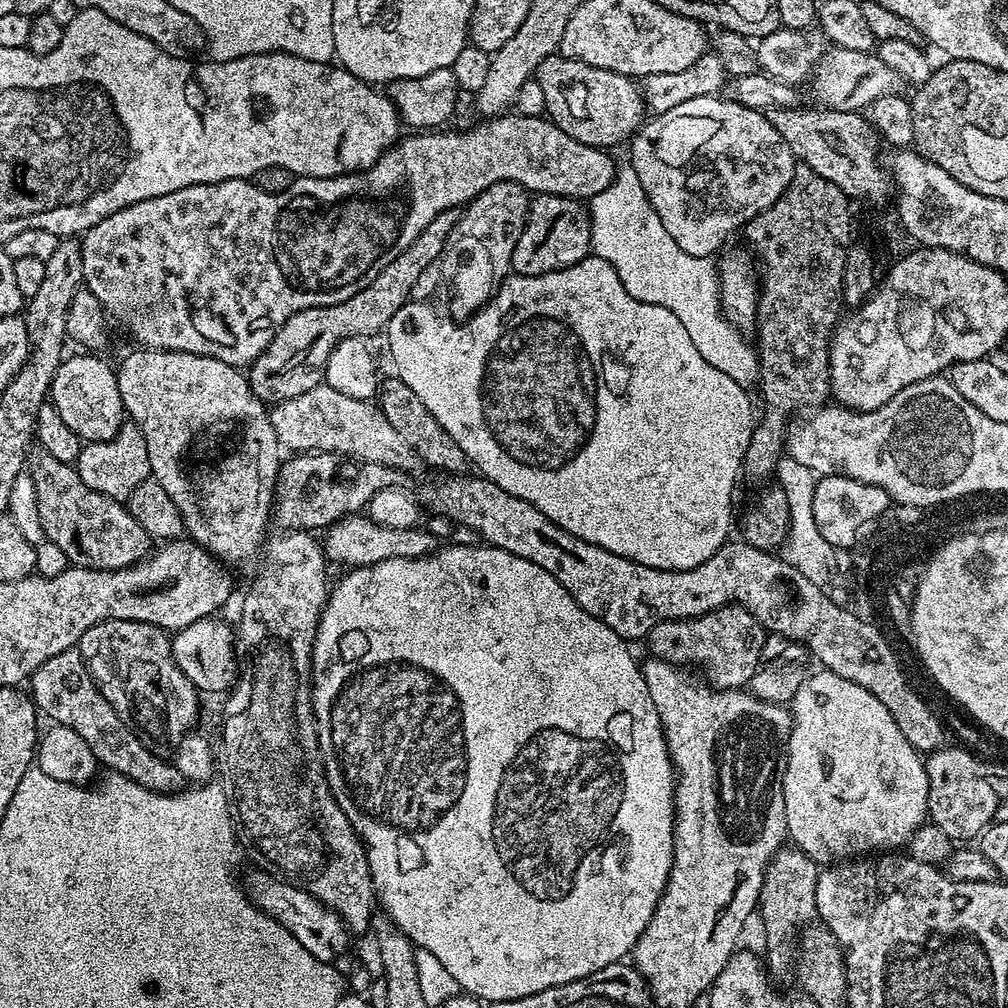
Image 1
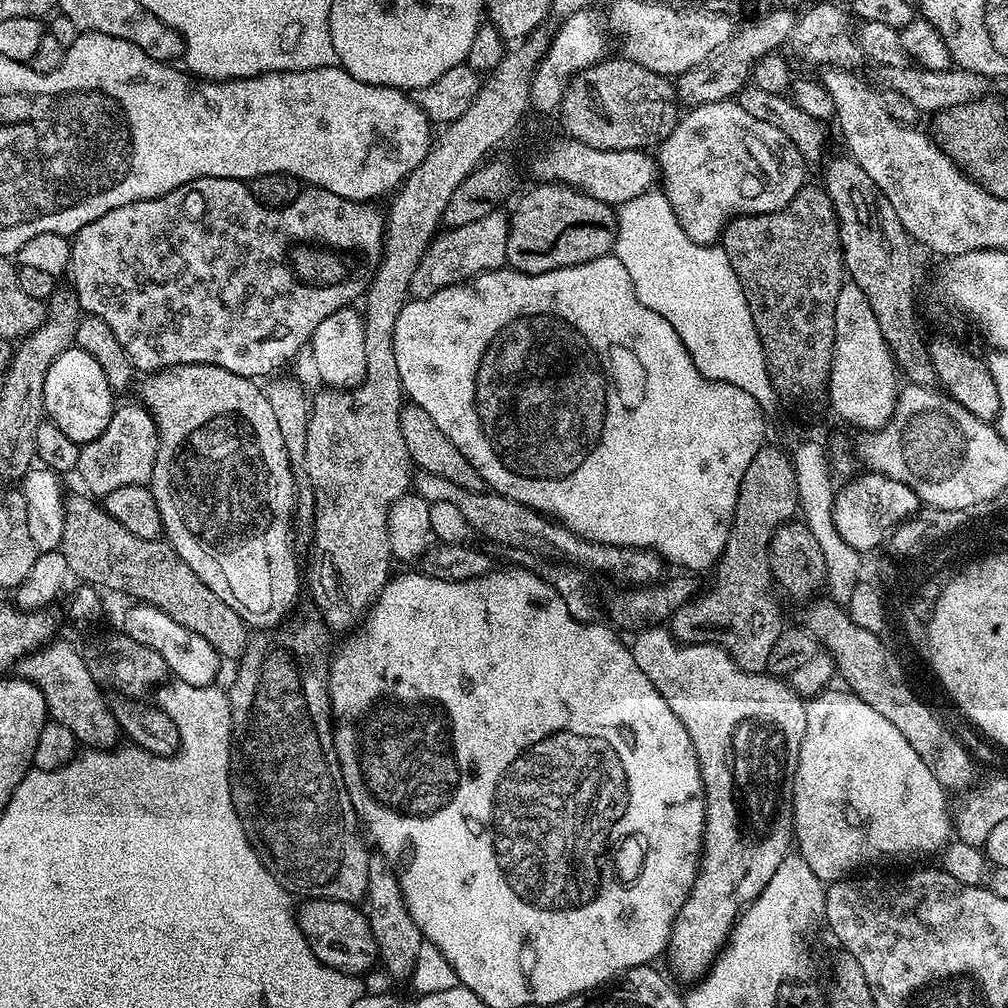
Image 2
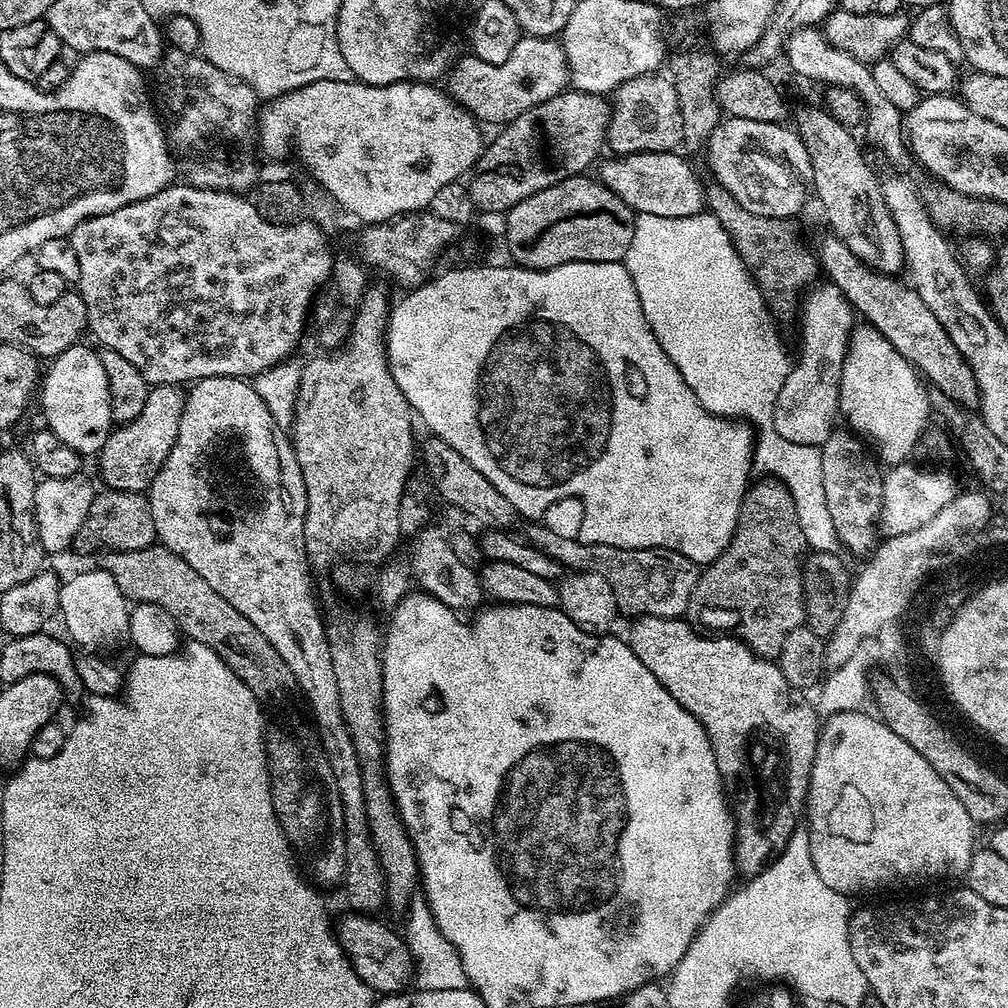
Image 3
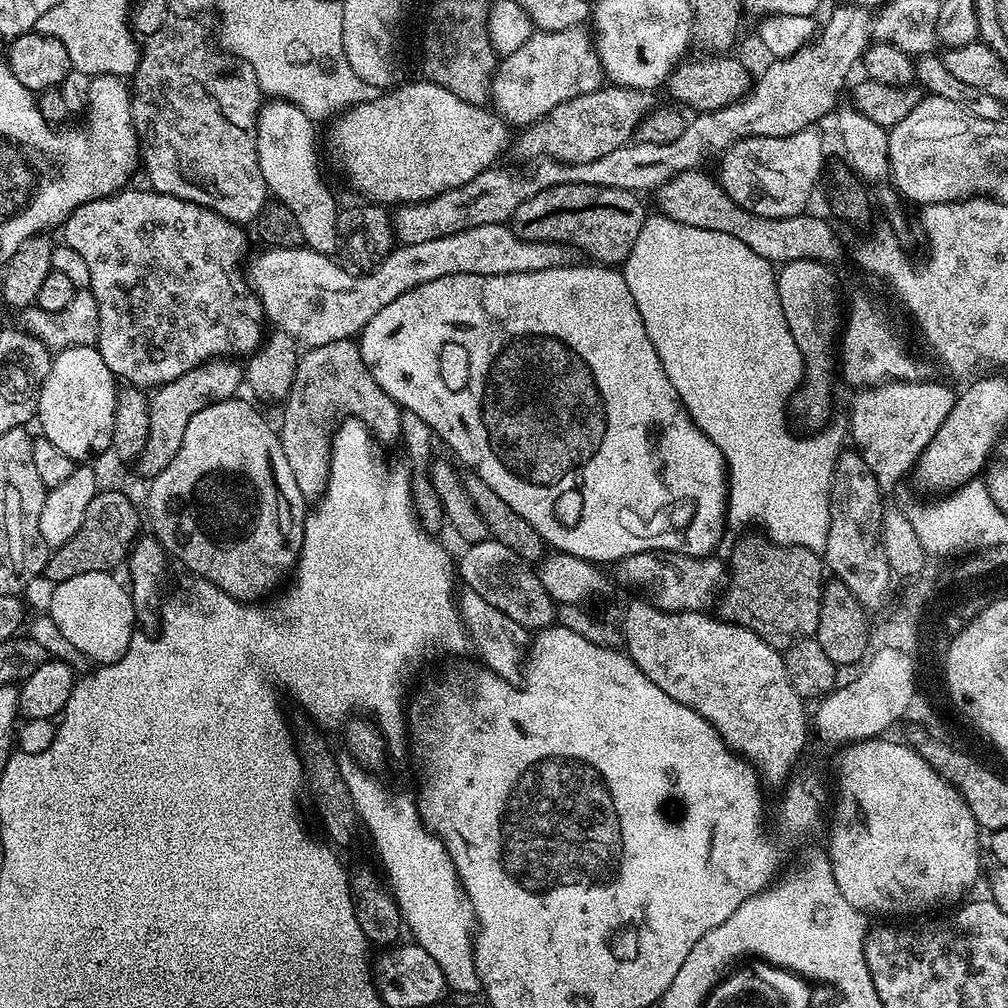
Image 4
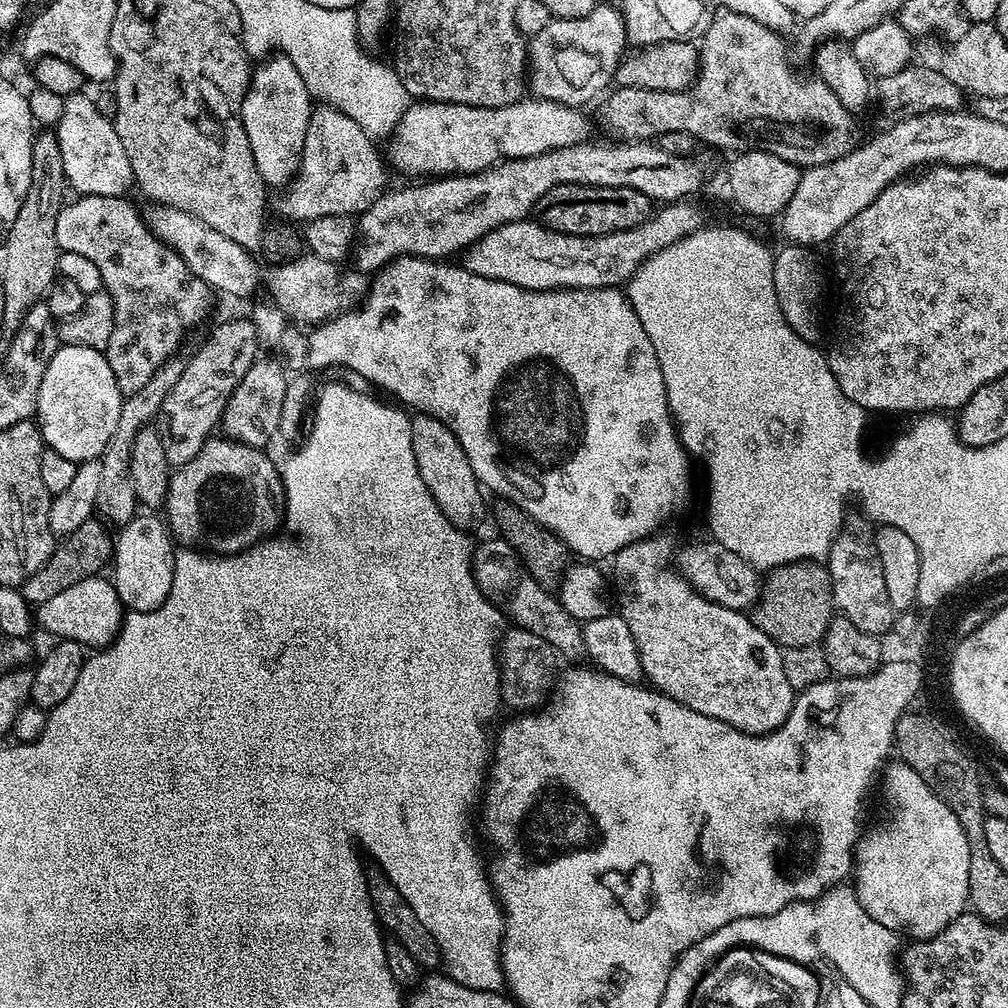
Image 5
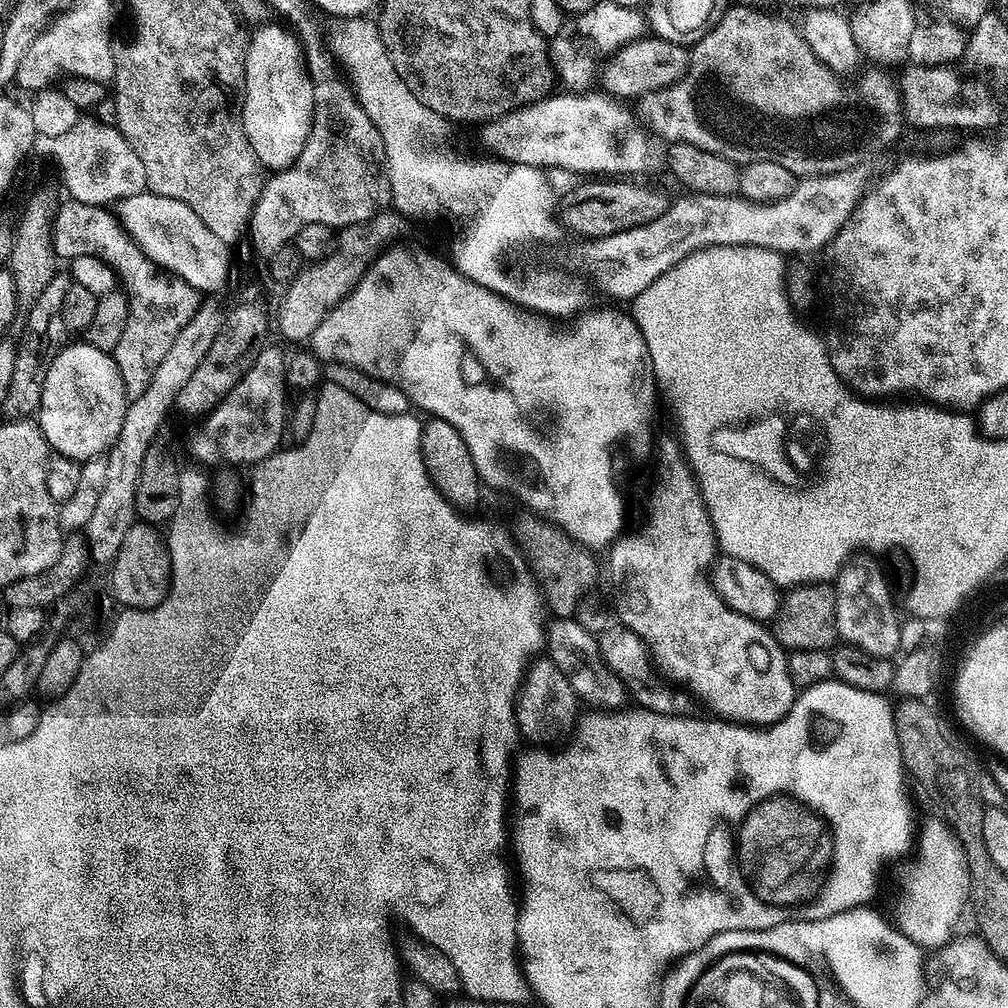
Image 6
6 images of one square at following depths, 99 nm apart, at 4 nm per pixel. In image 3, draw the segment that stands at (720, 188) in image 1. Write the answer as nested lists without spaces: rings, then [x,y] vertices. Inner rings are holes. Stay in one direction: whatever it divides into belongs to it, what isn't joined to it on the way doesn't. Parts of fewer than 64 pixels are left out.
[[[737,116],[731,118],[721,119],[717,128],[708,136],[706,153],[708,152],[708,168],[713,172],[711,174],[714,180],[721,183],[733,195],[734,198],[742,204],[742,206],[750,211],[752,214],[773,216],[776,219],[782,219],[784,217],[795,217],[795,212],[800,212],[804,208],[804,203],[807,202],[808,196],[810,200],[810,189],[812,188],[812,172],[810,156],[807,154],[807,147],[803,145],[800,140],[800,136],[796,130],[791,127],[784,128],[783,123],[771,124],[770,122],[750,122],[750,118],[738,118]]]

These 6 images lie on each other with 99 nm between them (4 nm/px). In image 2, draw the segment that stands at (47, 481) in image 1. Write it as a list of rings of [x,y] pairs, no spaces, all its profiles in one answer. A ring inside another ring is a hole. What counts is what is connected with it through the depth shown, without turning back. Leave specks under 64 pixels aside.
[[[84,494],[79,495],[67,501],[64,514],[66,526],[62,530],[62,542],[59,547],[61,554],[66,558],[69,573],[75,578],[77,576],[85,585],[95,586],[100,590],[109,588],[110,591],[121,592],[124,596],[133,596],[136,599],[133,601],[141,605],[162,609],[167,619],[194,634],[202,634],[202,638],[206,638],[206,642],[210,642],[210,646],[214,646],[214,650],[225,661],[239,661],[247,652],[250,643],[250,628],[244,623],[243,615],[226,606],[226,602],[222,602],[222,598],[218,598],[218,594],[214,594],[214,590],[210,590],[210,586],[206,586],[206,582],[202,582],[202,578],[198,578],[198,574],[194,574],[194,570],[190,570],[190,566],[186,566],[182,558],[178,558],[167,539],[138,538],[130,534],[130,530],[126,530],[126,526],[122,526],[109,512],[105,512],[95,499]]]

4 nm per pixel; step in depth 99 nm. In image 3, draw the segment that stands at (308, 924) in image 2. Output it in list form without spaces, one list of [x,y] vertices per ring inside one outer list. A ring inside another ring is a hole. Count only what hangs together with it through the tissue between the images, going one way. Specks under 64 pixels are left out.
[[[347,914],[338,920],[335,929],[340,948],[354,966],[358,978],[366,982],[376,994],[395,994],[409,987],[414,976],[412,951],[408,949],[405,937],[391,932],[382,921],[370,914]]]

